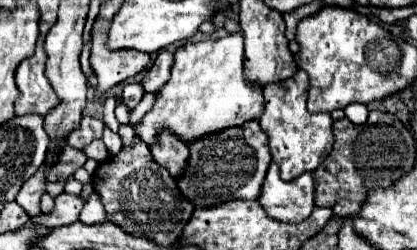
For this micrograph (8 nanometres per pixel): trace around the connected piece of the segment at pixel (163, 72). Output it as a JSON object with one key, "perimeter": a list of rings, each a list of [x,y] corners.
{"perimeter":[[[163,49],[159,51],[153,67],[147,71],[147,75],[141,79],[145,91],[159,91],[163,87],[163,83],[169,79],[169,71],[173,67],[173,53]]]}

